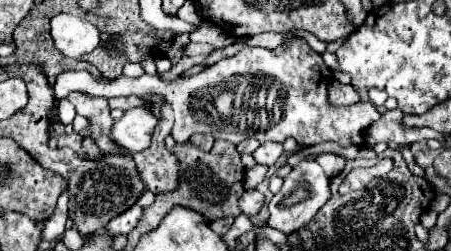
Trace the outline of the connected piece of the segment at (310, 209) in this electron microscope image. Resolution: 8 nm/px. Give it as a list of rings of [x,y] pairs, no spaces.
[[[301,159],[293,165],[293,171],[285,177],[285,183],[277,195],[273,195],[269,203],[269,227],[283,231],[285,235],[295,233],[297,229],[305,227],[315,213],[321,209],[321,205],[331,197],[329,193],[329,177],[325,177],[321,165],[317,165],[311,159]]]

